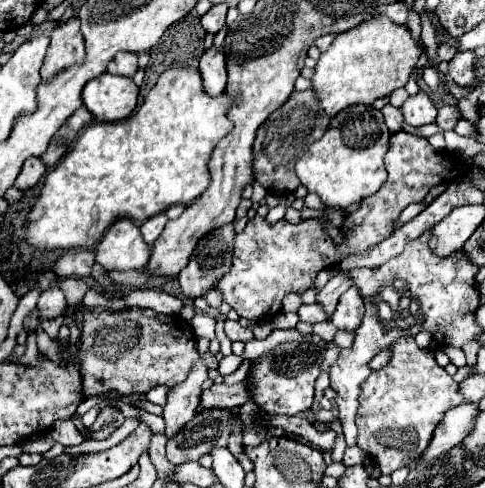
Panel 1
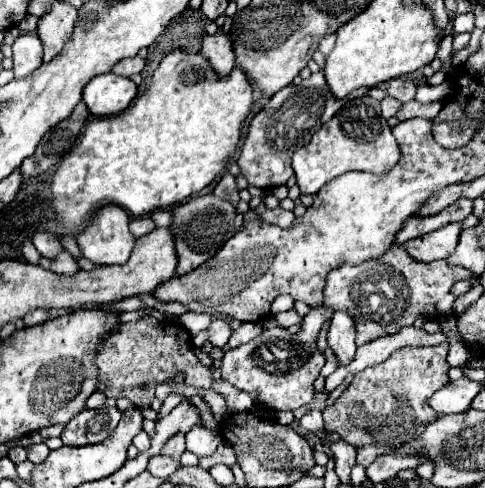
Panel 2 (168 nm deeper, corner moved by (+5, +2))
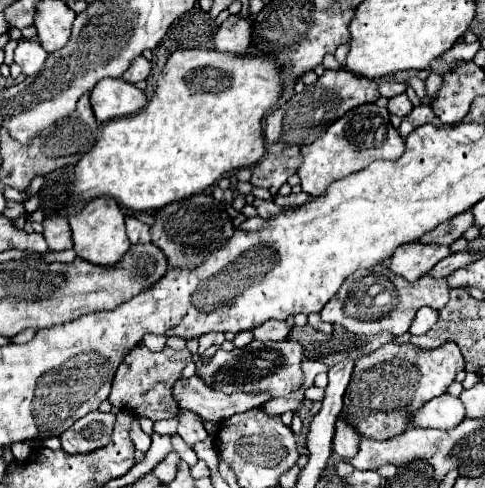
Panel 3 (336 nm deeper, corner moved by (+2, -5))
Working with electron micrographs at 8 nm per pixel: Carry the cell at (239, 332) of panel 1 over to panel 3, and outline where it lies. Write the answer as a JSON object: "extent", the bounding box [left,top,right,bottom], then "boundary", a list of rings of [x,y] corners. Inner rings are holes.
{"extent":[199,333,225,353],"boundary":[[[207,333],[207,335],[203,335],[203,337],[199,337],[199,353],[203,353],[211,345],[219,347],[223,341],[225,341],[223,333]]]}

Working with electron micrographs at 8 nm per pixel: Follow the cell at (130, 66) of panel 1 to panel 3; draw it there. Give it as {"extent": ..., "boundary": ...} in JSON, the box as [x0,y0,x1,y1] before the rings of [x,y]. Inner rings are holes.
{"extent":[123,55,151,83],"boundary":[[[141,55],[141,57],[137,57],[135,59],[135,63],[131,63],[131,67],[123,73],[123,81],[127,81],[127,83],[137,83],[137,81],[143,81],[143,79],[147,79],[147,75],[149,75],[149,71],[151,71],[151,63]]]}

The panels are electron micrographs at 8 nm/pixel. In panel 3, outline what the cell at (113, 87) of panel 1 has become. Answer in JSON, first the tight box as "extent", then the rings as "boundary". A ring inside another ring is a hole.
{"extent":[91,79,147,121],"boundary":[[[101,79],[91,91],[91,107],[97,121],[109,121],[139,111],[147,103],[145,93],[123,79]]]}

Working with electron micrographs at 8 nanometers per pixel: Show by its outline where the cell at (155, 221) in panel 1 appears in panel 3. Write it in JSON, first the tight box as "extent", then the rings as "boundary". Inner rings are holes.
{"extent":[127,217,151,243],"boundary":[[[127,217],[127,237],[131,243],[151,243],[151,227],[135,217]]]}

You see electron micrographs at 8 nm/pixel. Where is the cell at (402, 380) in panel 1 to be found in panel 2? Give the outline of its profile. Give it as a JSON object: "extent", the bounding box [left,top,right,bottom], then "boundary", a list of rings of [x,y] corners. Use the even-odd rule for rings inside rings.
{"extent":[324,344,450,448],"boundary":[[[448,344],[430,348],[402,348],[380,364],[368,366],[354,376],[348,388],[332,406],[324,410],[326,432],[338,432],[342,440],[360,448],[366,444],[384,444],[396,448],[404,444],[420,424],[436,420],[428,406],[430,396],[450,382],[448,378]]]}

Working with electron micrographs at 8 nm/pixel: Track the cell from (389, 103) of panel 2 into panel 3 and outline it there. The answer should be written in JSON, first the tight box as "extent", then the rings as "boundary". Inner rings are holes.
{"extent":[387,93,413,117],"boundary":[[[403,93],[403,95],[391,97],[391,99],[389,99],[389,105],[387,105],[387,109],[389,109],[389,113],[391,113],[391,115],[405,117],[405,115],[407,115],[407,113],[413,109],[413,105],[411,105],[409,97]]]}

